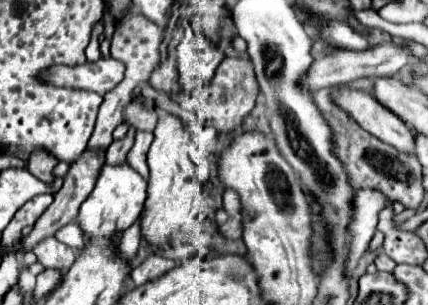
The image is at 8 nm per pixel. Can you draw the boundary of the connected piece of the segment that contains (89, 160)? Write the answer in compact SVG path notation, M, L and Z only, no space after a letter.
M86 150L76 162L70 164L70 170L68 170L68 174L66 174L66 182L64 182L64 186L54 194L54 202L52 202L50 208L36 220L32 232L22 240L22 246L24 246L22 252L24 252L24 254L26 254L26 252L32 252L32 248L34 248L38 242L42 242L42 238L54 236L62 226L66 226L66 224L70 224L70 222L76 220L80 206L82 206L82 202L86 200L86 196L90 194L90 190L94 188L94 182L96 182L98 174L100 174L100 168L102 168L104 164L106 164L106 152L104 152L104 150Z

